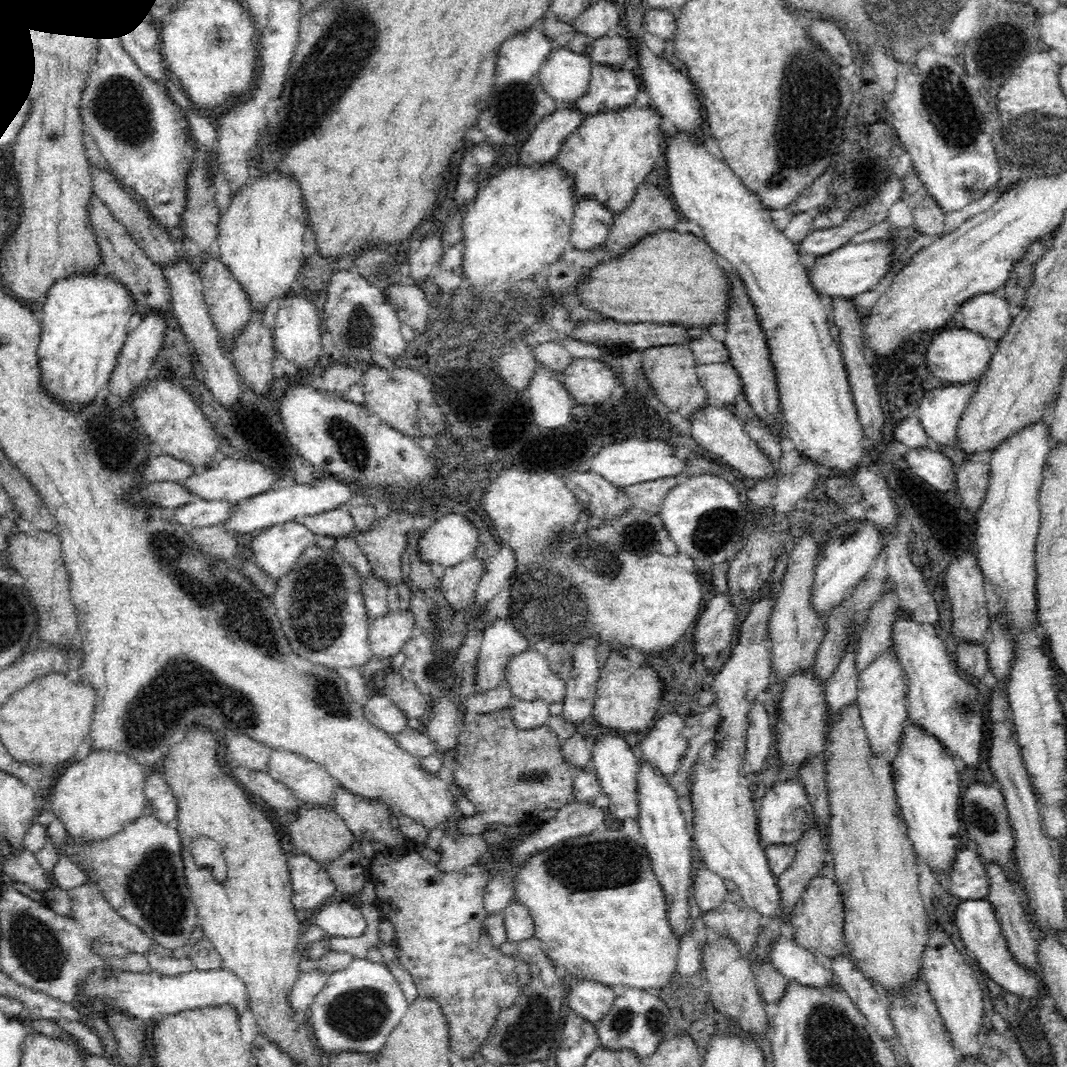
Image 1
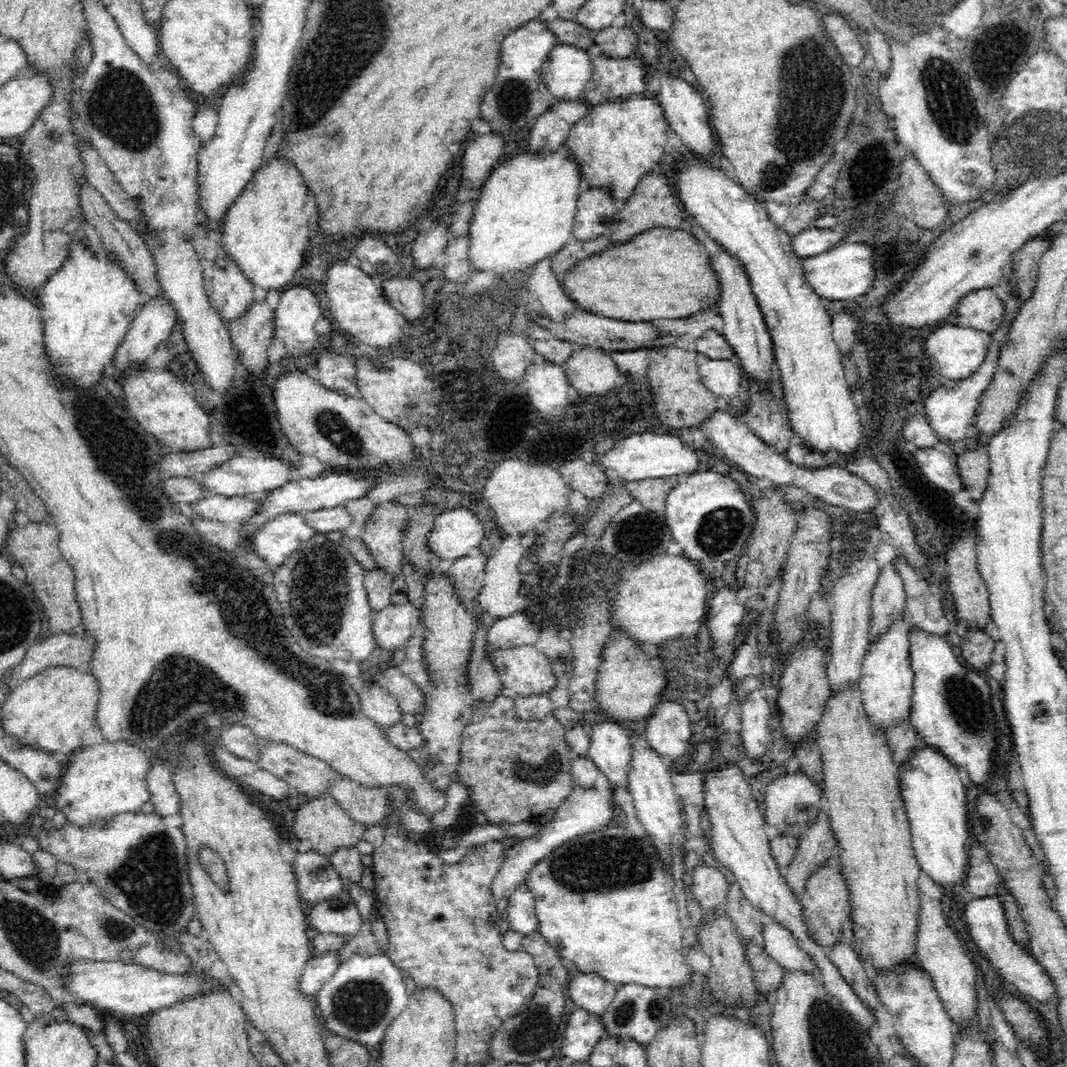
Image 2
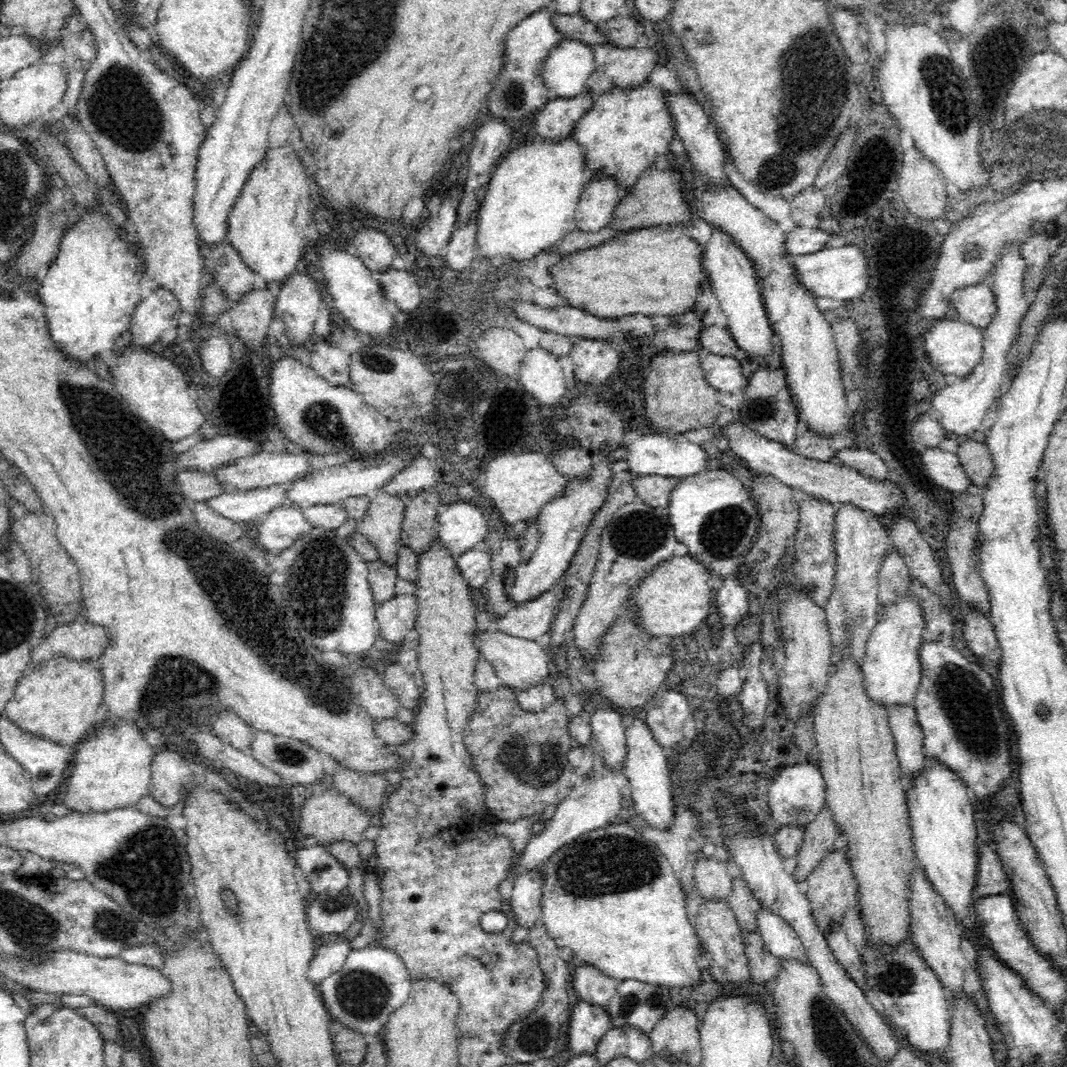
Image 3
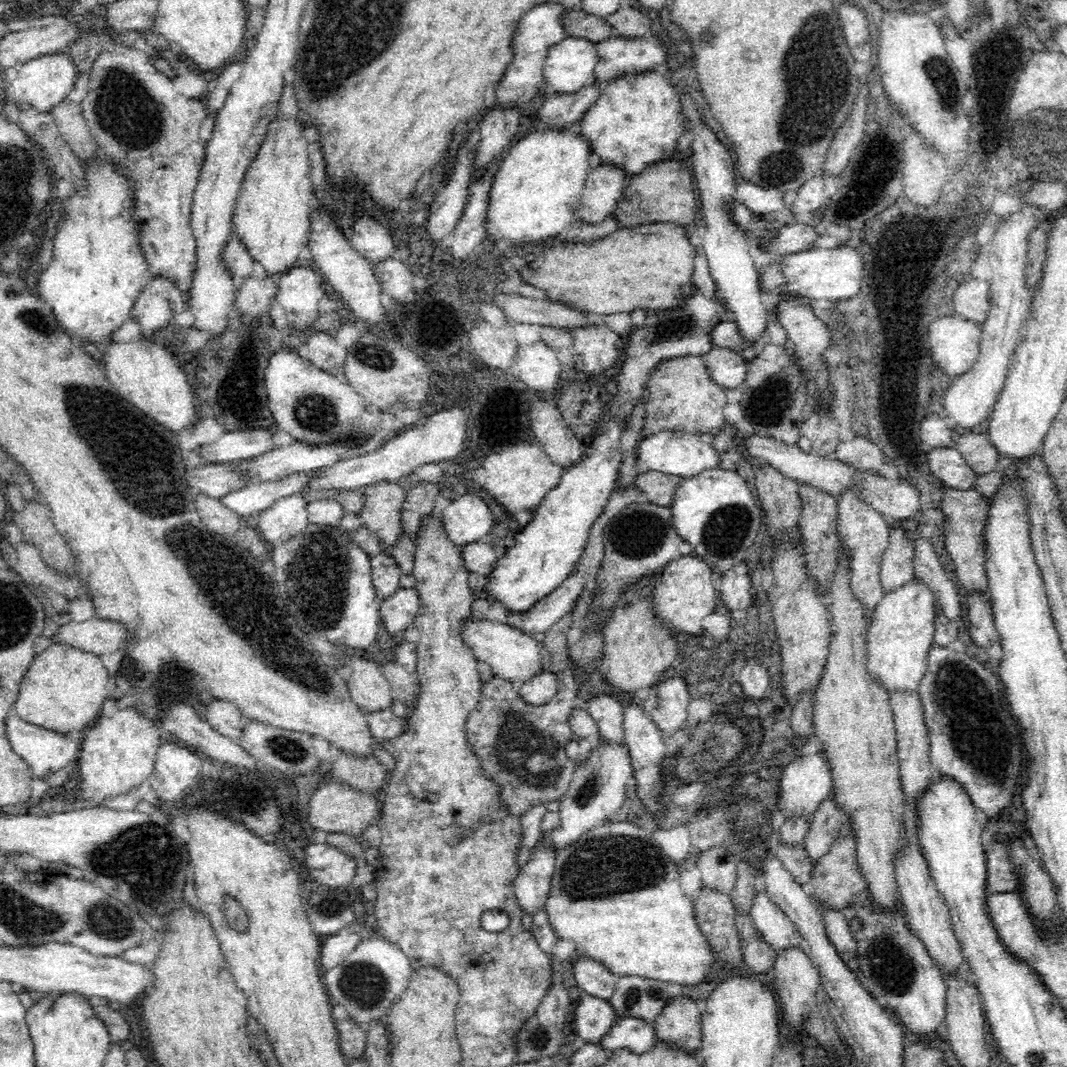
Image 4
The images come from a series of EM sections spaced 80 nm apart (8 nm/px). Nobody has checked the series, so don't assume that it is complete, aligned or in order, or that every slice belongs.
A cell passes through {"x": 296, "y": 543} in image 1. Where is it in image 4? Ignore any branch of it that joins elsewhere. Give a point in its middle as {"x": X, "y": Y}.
{"x": 289, "y": 515}

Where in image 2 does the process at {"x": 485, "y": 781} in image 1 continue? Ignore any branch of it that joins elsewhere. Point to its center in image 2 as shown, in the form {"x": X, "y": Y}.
{"x": 517, "y": 767}

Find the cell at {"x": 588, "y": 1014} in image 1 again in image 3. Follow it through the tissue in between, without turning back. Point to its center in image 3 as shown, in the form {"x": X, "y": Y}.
{"x": 590, "y": 983}

